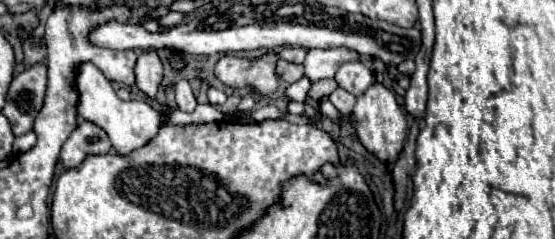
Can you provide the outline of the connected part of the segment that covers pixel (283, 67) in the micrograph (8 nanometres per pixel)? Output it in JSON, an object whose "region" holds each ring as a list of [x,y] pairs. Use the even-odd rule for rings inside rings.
{"region":[[[277,59],[275,61],[275,71],[281,75],[281,79],[285,83],[295,83],[303,77],[303,65],[295,65],[295,63],[287,63],[285,59]]]}

